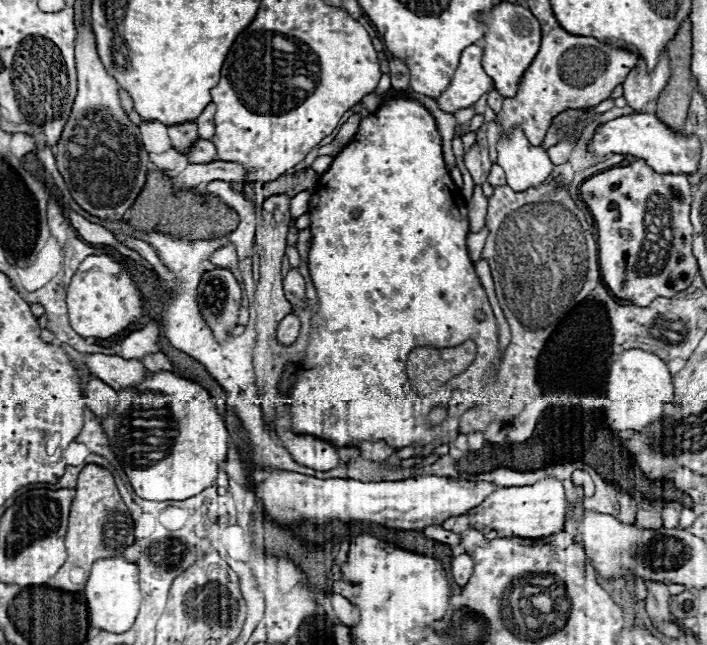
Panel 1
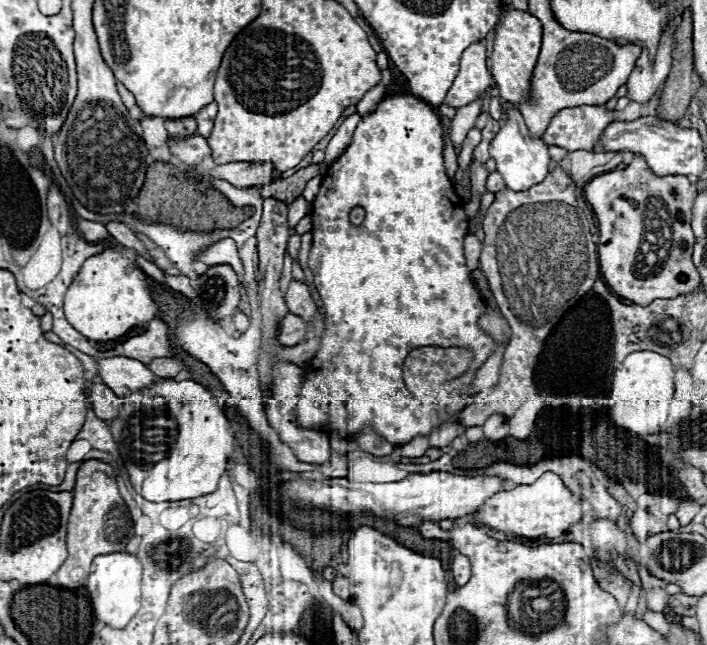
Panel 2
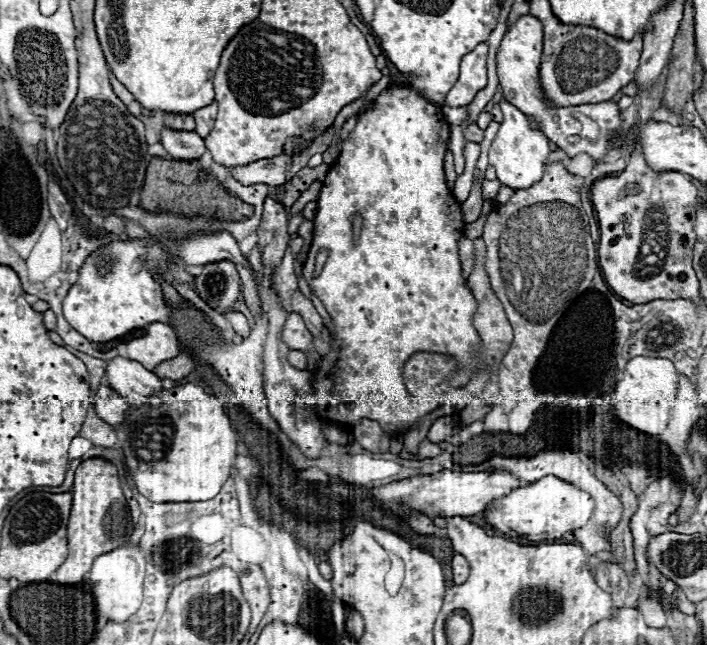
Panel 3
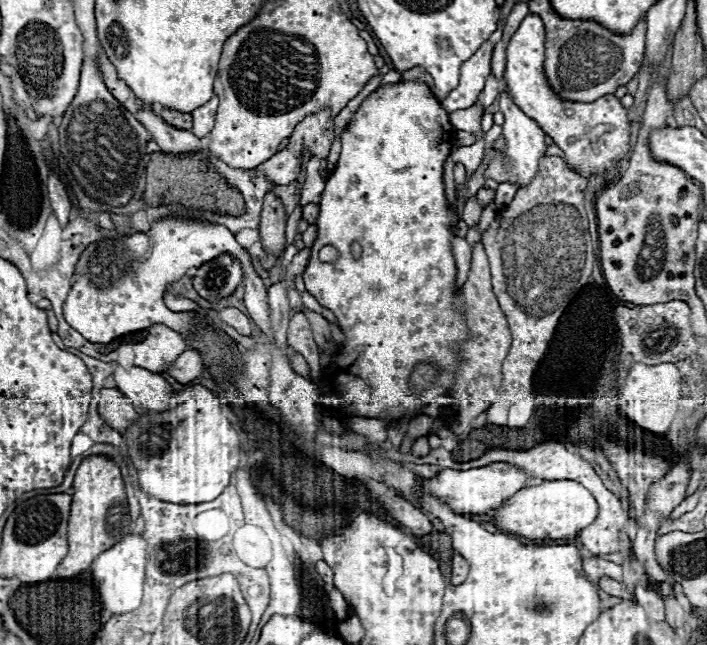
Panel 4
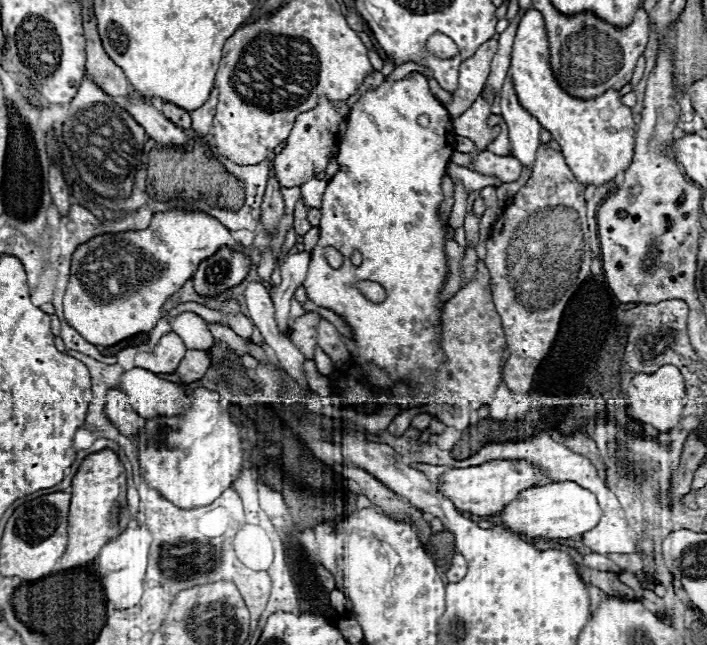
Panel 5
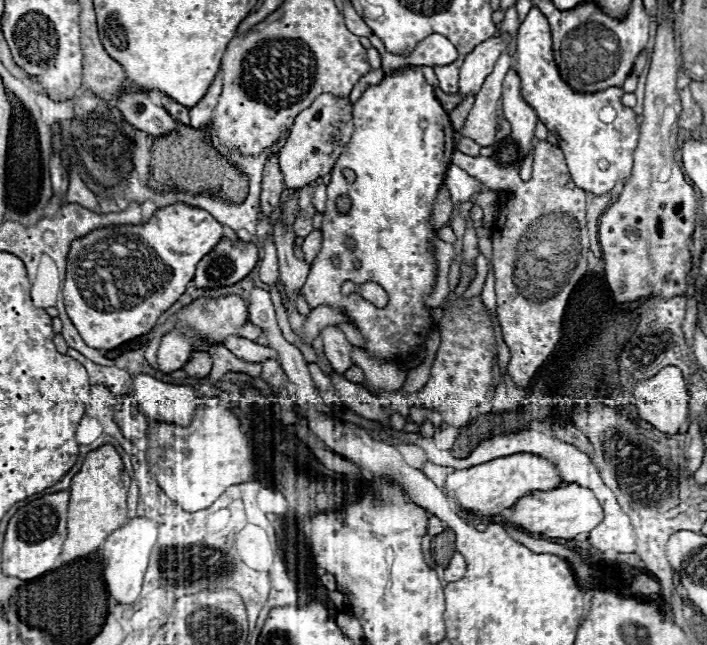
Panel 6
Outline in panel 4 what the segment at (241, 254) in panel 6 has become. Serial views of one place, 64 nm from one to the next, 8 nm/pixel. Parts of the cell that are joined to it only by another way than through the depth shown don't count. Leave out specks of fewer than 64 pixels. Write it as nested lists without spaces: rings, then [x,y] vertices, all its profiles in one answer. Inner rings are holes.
[[[220,254],[216,260],[202,264],[192,280],[194,280],[194,290],[202,298],[216,302],[220,298],[230,296],[240,286],[242,266],[234,256]]]

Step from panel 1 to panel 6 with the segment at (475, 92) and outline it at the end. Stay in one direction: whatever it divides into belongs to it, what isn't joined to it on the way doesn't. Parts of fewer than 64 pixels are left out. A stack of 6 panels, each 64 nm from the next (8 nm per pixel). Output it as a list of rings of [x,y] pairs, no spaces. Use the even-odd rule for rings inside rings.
[[[498,32],[494,38],[484,40],[478,44],[464,60],[460,68],[460,94],[466,96],[468,92],[478,92],[486,76],[492,72],[496,60],[500,54],[506,52],[506,42],[502,38],[502,32]]]

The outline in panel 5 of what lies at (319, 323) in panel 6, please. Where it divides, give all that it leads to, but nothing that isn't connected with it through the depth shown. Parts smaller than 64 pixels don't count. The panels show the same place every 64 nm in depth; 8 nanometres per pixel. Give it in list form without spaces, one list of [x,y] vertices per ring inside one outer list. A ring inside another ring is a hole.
[[[306,312],[300,316],[294,326],[290,328],[290,340],[300,348],[300,352],[312,360],[314,358],[314,346],[316,346],[316,324],[322,320],[318,312]]]

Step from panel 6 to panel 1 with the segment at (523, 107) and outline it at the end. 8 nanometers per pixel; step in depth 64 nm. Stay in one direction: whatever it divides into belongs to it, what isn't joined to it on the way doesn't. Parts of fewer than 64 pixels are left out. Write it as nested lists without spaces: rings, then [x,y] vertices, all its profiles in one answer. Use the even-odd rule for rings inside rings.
[[[512,128],[508,134],[500,134],[498,144],[498,164],[506,172],[508,186],[516,192],[540,186],[552,174],[554,164],[550,162],[542,146],[532,146],[522,128]]]

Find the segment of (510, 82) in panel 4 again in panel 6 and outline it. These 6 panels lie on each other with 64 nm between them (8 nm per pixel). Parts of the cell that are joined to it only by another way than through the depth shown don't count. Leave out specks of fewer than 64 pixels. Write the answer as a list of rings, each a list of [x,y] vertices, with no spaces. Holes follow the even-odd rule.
[[[532,8],[518,28],[514,68],[522,80],[524,100],[536,110],[548,130],[556,134],[558,146],[564,150],[572,182],[594,196],[610,194],[618,182],[624,184],[632,172],[632,154],[640,136],[636,112],[620,102],[624,90],[610,86],[602,92],[574,92],[556,68],[550,26],[538,8]],[[600,116],[614,116],[614,120],[602,122]]]

